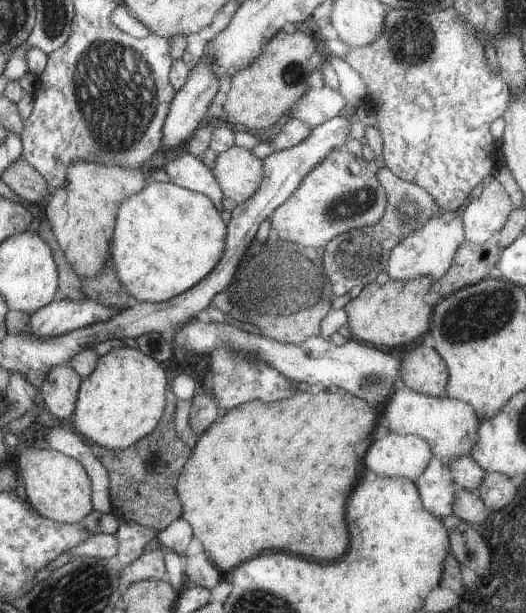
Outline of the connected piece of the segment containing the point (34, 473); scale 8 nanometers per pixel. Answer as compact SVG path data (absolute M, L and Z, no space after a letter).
M29 447L18 455L17 466L17 473L22 475L25 483L24 497L41 516L63 524L79 524L92 511L90 493L94 490L90 489L91 479L84 471L85 466L76 463L76 459L50 448Z

